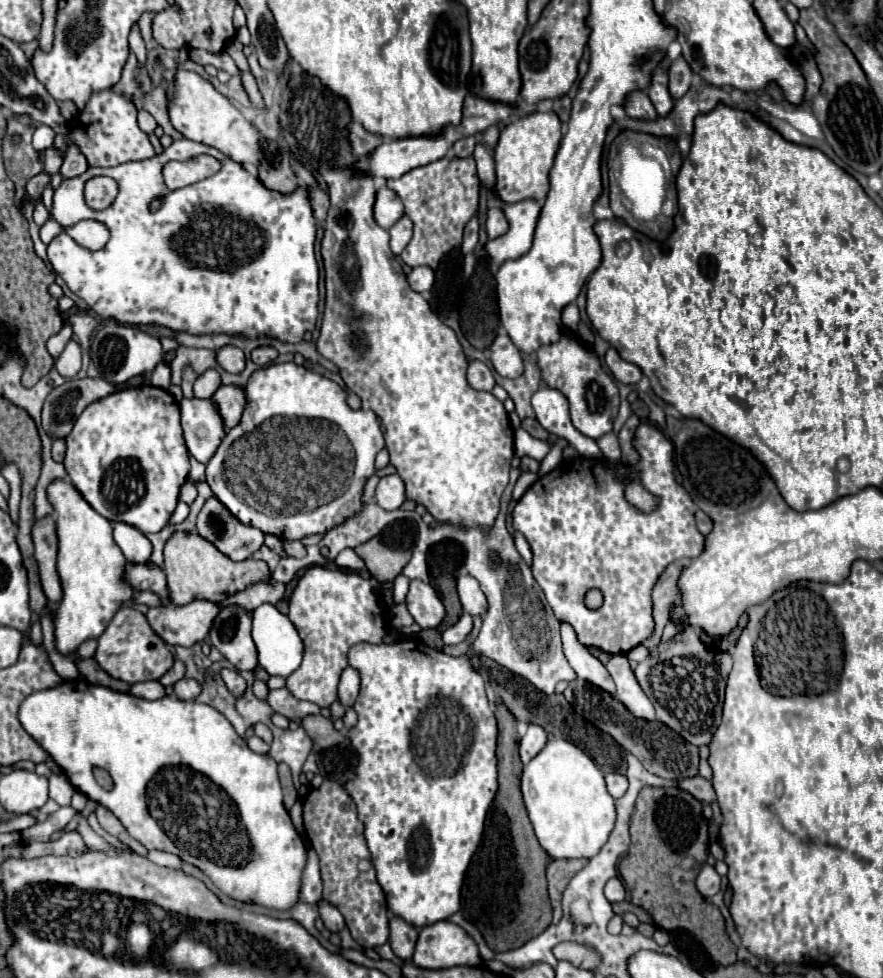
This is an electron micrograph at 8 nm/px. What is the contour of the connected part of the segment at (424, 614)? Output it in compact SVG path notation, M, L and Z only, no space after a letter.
M420 580L410 582L406 606L420 628L436 628L444 618L444 606L438 592Z

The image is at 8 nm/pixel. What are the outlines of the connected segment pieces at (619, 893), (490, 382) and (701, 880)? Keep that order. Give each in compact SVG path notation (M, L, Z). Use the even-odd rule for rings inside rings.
M610 878L608 882L606 882L606 886L604 886L604 896L606 896L606 900L608 902L622 902L624 900L624 896L626 896L626 890L624 890L624 886L622 886L622 882L618 880L618 878Z
M472 360L470 366L468 366L468 384L470 384L474 390L492 392L492 388L494 388L496 382L494 382L494 378L492 378L490 368L488 368L484 362Z
M702 866L700 874L696 876L696 888L704 898L714 896L720 890L720 876L716 874L716 870L712 866Z

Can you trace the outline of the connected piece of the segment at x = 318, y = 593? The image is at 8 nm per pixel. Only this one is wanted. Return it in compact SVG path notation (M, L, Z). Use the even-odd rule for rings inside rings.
M310 566L298 580L288 604L288 618L304 642L304 660L298 670L286 678L286 688L300 700L328 708L336 700L336 688L342 670L348 666L346 654L358 642L382 644L386 636L388 608L384 606L382 590L392 588L392 582L362 578L356 572L330 570Z

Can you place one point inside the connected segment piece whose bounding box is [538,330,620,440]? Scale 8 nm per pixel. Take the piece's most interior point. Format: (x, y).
(570, 366)

